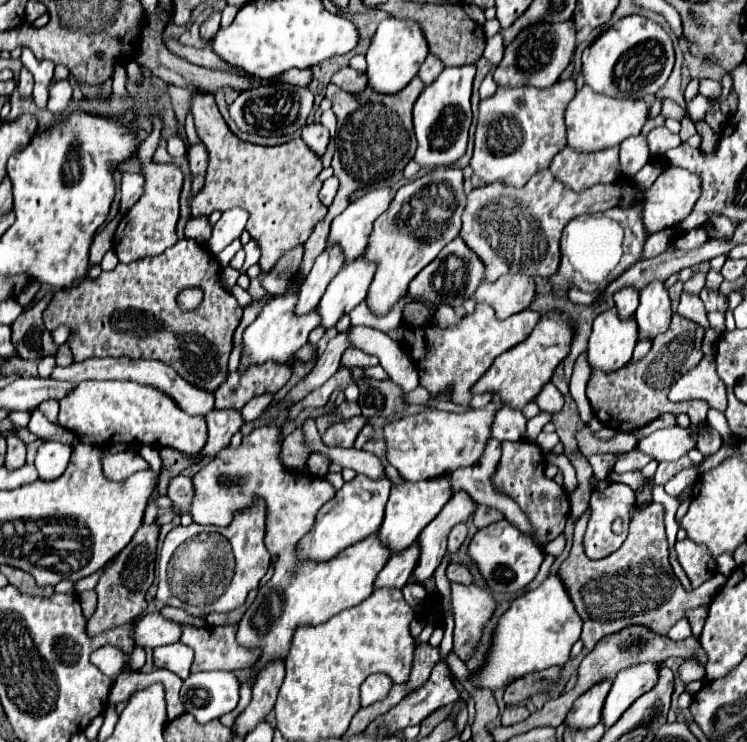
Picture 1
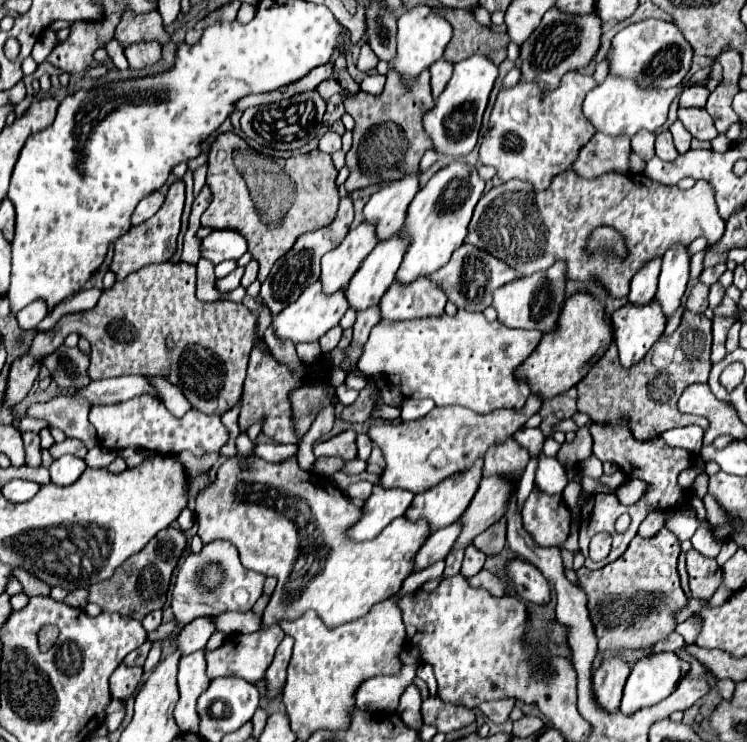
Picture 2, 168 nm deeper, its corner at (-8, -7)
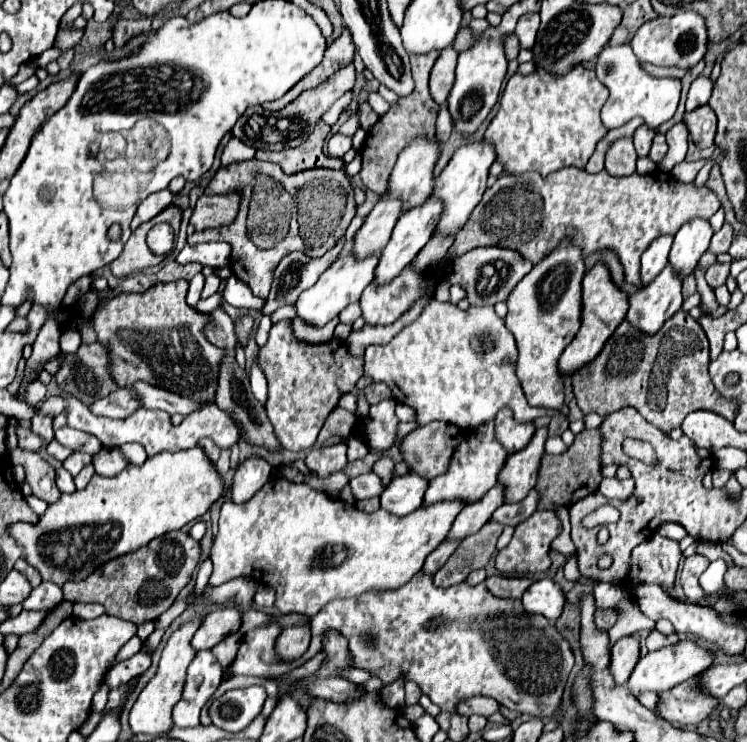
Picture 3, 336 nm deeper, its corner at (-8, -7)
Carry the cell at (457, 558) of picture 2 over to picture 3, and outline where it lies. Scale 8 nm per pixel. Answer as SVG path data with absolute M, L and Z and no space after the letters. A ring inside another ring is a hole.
M532 490L522 502L518 504L504 504L500 506L492 520L504 524L504 526L518 526L522 520L526 520L534 510L536 510L536 502L538 502L538 492Z

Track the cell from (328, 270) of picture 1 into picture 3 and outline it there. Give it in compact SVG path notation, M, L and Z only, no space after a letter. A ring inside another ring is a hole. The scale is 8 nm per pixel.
M398 198L380 200L368 214L364 226L356 232L356 246L350 254L364 258L368 254L374 254L376 250L382 250L382 246L386 246L386 242L390 240L390 234L400 214L402 214L402 200Z

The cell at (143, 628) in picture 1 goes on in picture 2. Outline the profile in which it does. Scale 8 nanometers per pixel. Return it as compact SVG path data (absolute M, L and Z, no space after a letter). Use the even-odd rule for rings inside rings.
M196 618L194 622L186 624L176 636L170 638L176 650L182 650L182 654L192 654L206 646L210 634L214 632L214 624L210 618Z

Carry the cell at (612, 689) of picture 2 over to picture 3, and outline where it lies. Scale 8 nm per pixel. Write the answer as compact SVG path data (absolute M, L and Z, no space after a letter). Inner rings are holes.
M624 636L612 646L610 672L616 684L626 684L640 658L640 642L634 636Z

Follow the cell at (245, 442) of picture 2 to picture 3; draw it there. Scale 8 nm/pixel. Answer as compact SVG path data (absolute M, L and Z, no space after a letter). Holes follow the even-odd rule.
M250 458L246 460L236 476L234 476L234 486L232 486L232 500L236 504L248 502L260 488L272 478L272 466L260 458Z

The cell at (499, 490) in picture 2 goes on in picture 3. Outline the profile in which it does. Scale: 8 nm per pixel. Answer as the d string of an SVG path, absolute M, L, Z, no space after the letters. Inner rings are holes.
M538 428L526 448L508 456L498 482L506 488L506 502L520 502L536 486L540 458L544 456L544 442L548 428Z

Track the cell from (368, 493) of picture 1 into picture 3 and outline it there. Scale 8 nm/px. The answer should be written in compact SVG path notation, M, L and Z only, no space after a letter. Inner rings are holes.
M408 472L390 482L390 486L382 492L382 508L396 516L406 516L422 506L422 494L426 492L428 480L418 476L416 472Z

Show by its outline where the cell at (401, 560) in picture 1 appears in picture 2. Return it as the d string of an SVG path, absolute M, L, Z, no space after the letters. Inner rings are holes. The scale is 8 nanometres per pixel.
M454 522L454 526L444 526L442 530L436 530L434 534L430 534L426 538L426 542L422 544L422 548L418 550L418 554L414 556L414 570L424 570L426 566L432 566L438 560L444 560L446 554L450 552L450 548L454 546L456 538L460 534L460 524Z

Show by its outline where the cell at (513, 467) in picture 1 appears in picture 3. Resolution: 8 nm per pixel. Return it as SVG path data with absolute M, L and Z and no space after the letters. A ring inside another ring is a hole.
M536 510L530 518L526 518L524 522L520 522L514 530L514 536L510 540L510 544L500 550L496 554L496 570L502 574L516 574L516 572L544 572L550 568L550 544L552 540L560 534L562 530L562 522L558 520L558 516L550 510Z

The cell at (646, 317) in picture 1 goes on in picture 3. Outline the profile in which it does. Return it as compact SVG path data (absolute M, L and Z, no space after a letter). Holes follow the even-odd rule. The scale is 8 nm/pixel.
M694 218L678 230L670 250L670 264L682 274L682 278L692 274L698 258L708 250L712 236L714 230L710 222L702 222L702 218Z

